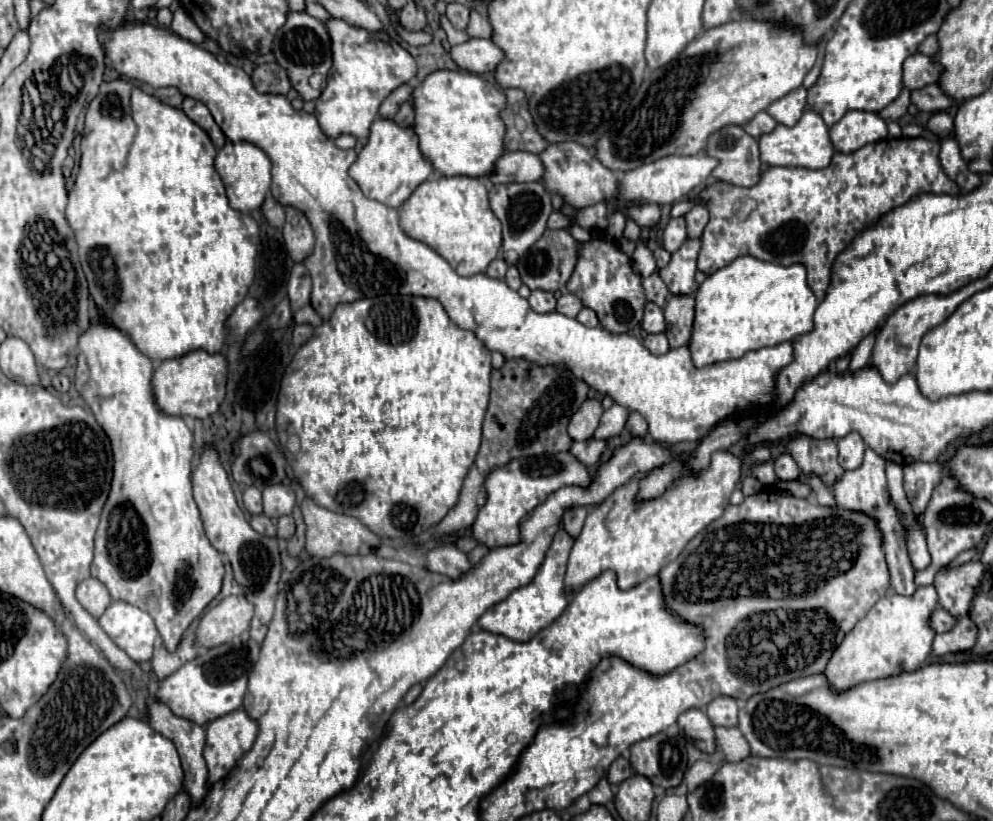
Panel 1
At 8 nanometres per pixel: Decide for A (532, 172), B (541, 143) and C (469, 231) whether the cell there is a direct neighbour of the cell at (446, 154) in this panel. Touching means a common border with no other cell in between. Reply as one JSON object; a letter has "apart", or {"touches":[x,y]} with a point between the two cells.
{"A":{"touches":[497,166]},"B":{"touches":[503,120]},"C":{"touches":[476,177]}}

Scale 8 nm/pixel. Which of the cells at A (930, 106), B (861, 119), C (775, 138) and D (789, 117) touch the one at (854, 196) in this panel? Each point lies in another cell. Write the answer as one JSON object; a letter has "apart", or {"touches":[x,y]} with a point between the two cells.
{"A":"apart","B":{"touches":[861,146]},"C":{"touches":[803,166]},"D":"apart"}

